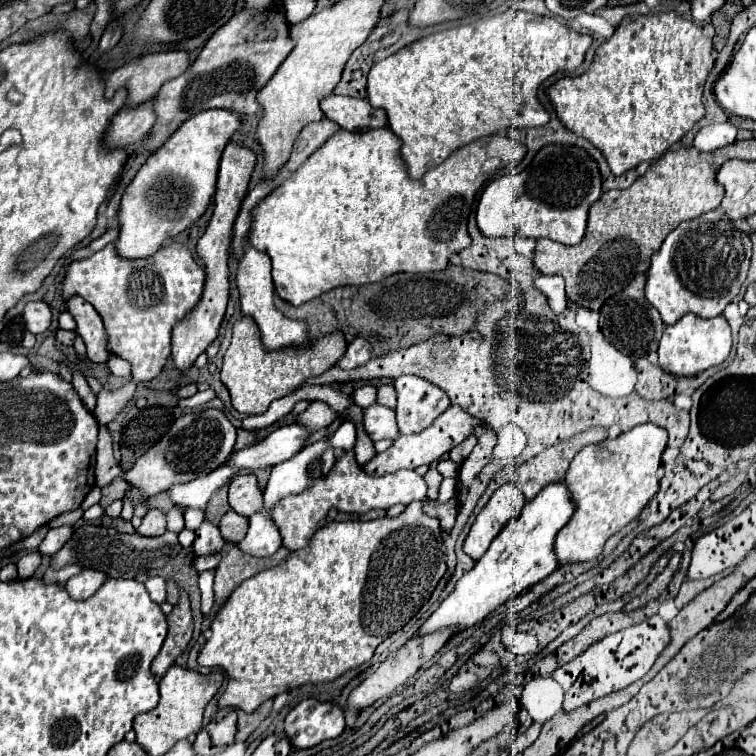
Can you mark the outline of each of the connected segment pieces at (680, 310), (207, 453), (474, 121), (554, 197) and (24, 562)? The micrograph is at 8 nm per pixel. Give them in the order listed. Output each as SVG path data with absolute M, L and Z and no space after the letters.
M719 206L711 212L701 214L695 220L681 222L665 238L661 248L651 258L651 272L647 272L645 296L659 310L665 324L677 322L687 312L699 314L701 318L719 316L723 312L723 308L737 298L739 288L747 278L749 260L751 260L751 238L749 238L749 234L743 230L741 220L731 220L725 214L725 210Z
M207 408L201 412L189 412L175 420L175 436L161 438L151 450L147 450L131 470L121 476L143 494L143 498L151 498L159 492L169 490L175 484L191 482L199 476L205 476L219 468L227 457L231 456L237 438L237 429L229 418L217 410Z
M507 10L491 18L481 18L473 24L443 30L413 42L409 48L391 54L389 58L373 64L367 76L367 100L349 96L329 96L321 100L323 114L337 122L343 130L383 128L389 118L389 128L401 138L401 156L407 162L409 176L421 180L427 170L437 168L455 150L471 144L483 136L497 134L503 128L531 128L549 124L549 114L543 110L537 90L555 72L573 72L583 62L591 36L579 34L557 18L537 16L523 10Z
M547 144L539 150L539 160L527 166L527 170L519 174L505 174L487 184L477 206L477 226L489 238L515 236L517 232L521 232L527 238L549 238L553 242L573 246L583 240L587 228L587 212L601 194L603 182L599 166L583 148L571 144Z
M31 552L31 554L23 554L17 560L17 568L19 568L19 578L31 578L33 572L37 570L37 566L41 564L41 554L39 552Z

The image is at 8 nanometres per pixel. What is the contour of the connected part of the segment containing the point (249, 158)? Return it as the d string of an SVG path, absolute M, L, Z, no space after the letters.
M229 142L221 164L219 164L219 178L217 178L217 192L215 192L215 210L213 218L205 230L205 234L197 242L197 254L205 262L205 288L203 296L197 306L173 328L173 362L175 366L185 372L193 366L195 358L205 352L205 348L217 338L219 326L223 322L227 298L229 298L229 244L235 218L239 214L241 202L247 194L249 180L257 162L257 154L251 148L239 146L237 142Z

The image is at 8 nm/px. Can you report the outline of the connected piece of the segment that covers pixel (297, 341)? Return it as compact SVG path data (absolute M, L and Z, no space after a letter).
M245 244L245 256L239 262L237 286L239 286L239 294L241 294L241 312L245 316L251 316L257 322L265 348L277 350L277 348L285 348L285 346L301 346L305 342L311 342L305 322L289 320L275 308L275 304L273 304L271 260L269 260L267 254L263 254L259 250L253 250L249 244Z

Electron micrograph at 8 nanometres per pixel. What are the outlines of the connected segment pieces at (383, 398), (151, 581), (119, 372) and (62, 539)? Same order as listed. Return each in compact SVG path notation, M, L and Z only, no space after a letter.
M379 386L379 392L377 392L377 404L387 406L387 408L395 408L395 404L397 404L395 388L393 388L393 386Z
M159 576L147 578L145 586L147 586L151 598L153 598L157 604L163 604L163 602L165 602L165 598L167 598L167 584L165 584L165 578L159 578Z
M109 356L109 358L107 358L107 370L109 370L113 376L125 376L125 378L131 376L129 362L123 360L123 358L119 358L119 356Z
M69 526L51 528L39 546L40 553L53 555L71 538L71 534L73 534L73 530Z

